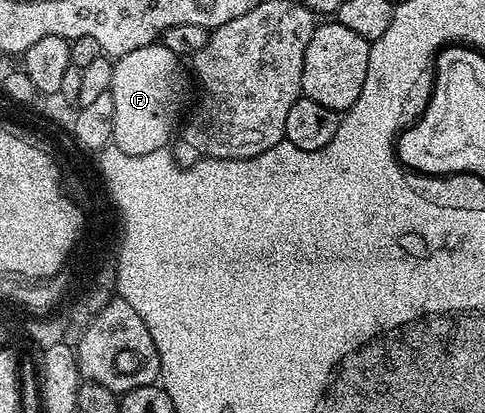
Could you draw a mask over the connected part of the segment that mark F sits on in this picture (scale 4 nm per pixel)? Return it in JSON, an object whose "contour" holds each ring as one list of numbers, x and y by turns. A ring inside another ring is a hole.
{"contour":[[159,42,149,44,145,48,136,48,133,52,129,52,128,54,120,54,114,59,113,80,111,81,109,91,113,96,113,136,111,137,111,141,117,148,121,148,121,152,125,152,129,156,145,156,149,152,157,152,168,145,167,141,170,140,171,133,173,133,174,130,176,133,177,127,184,117,183,105,187,102,187,74,189,78,189,70,188,67,187,70,183,67,183,62,184,59,180,57,180,55,169,52,169,48,165,48]]}

